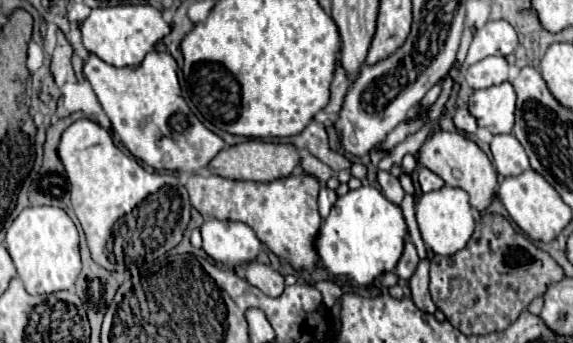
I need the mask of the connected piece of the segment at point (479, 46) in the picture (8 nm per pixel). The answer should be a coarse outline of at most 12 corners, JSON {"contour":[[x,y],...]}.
{"contour":[[507,21],[475,31],[465,67],[509,55],[517,33]]}

